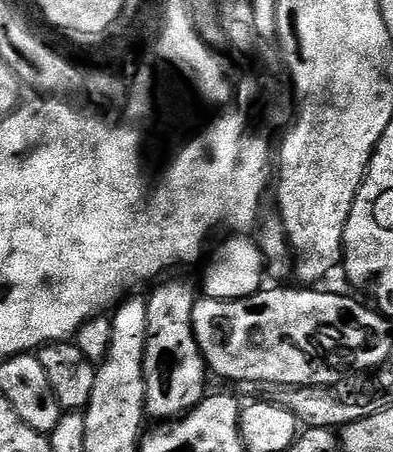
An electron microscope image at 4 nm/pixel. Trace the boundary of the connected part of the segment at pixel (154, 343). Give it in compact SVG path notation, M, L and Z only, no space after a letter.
M165 281L148 293L148 335L144 351L146 412L151 418L158 417L154 419L162 423L185 417L208 393L208 366L202 357L192 323L196 294L186 281Z

